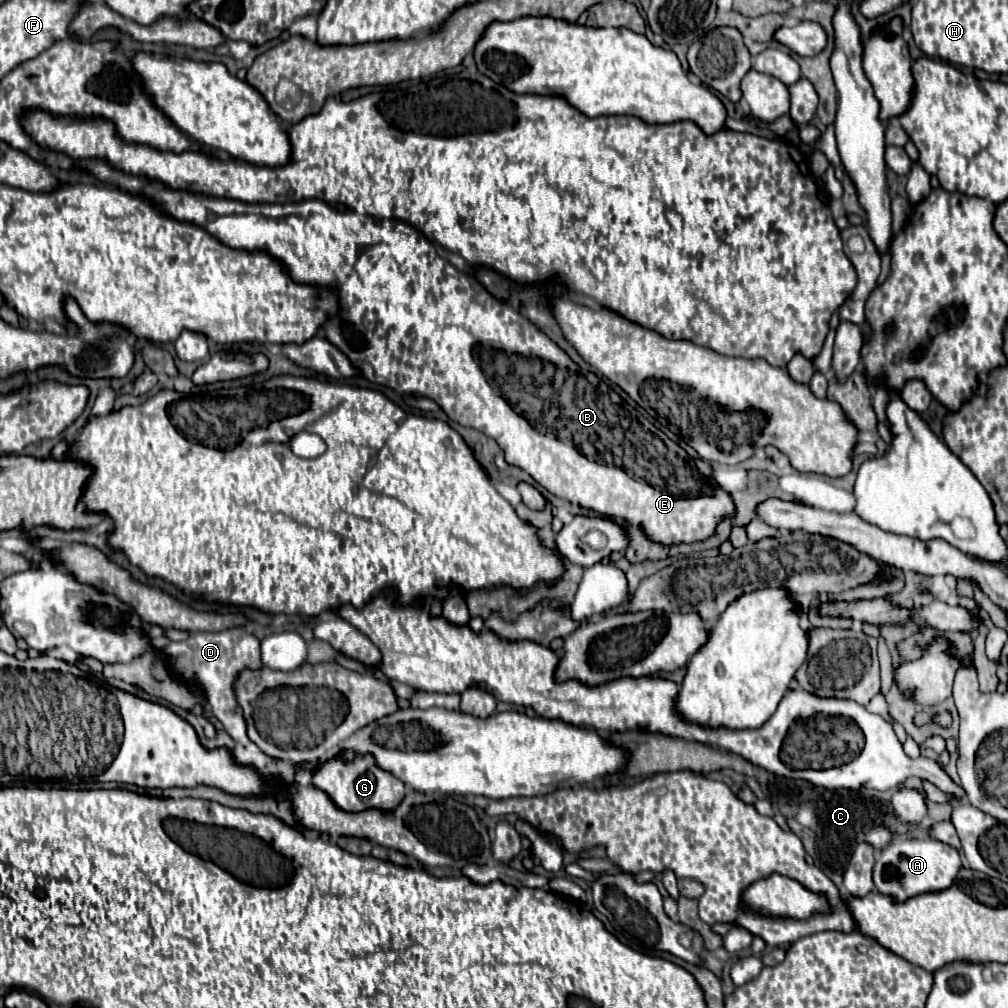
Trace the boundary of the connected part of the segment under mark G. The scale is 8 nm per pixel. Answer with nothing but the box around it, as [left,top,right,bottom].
[312,756,406,812]

